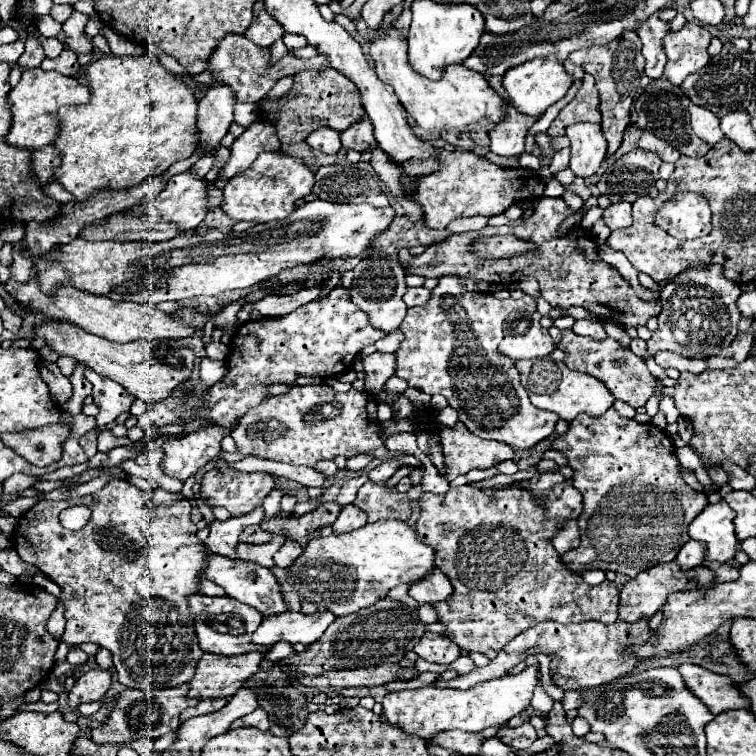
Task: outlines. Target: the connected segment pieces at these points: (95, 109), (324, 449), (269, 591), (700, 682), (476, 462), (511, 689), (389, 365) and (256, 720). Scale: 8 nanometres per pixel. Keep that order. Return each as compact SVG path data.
M152 51L140 57L102 57L90 63L84 75L90 81L92 97L86 105L58 109L60 129L54 141L54 147L62 159L60 167L54 169L54 179L68 193L72 193L78 203L84 203L92 193L98 191L120 191L136 187L152 175L162 175L172 163L184 161L196 151L198 99L188 85L174 79L174 75L160 65Z
M294 385L288 393L270 397L250 409L232 429L230 437L236 441L238 453L296 467L314 467L318 461L334 459L338 455L354 457L372 453L382 461L401 456L400 452L389 451L384 446L378 431L380 421L376 417L376 399L372 395L356 389L350 389L348 393L338 393L334 389L326 391L326 385Z
M206 553L206 571L202 571L202 575L210 581L214 581L216 585L220 585L230 597L258 609L262 615L274 615L274 613L284 613L288 611L280 587L272 575L270 569L258 565L258 563L250 563L250 561L240 561L240 559L230 559L224 555L216 555L216 553Z
M682 663L678 665L678 671L686 683L686 687L714 713L718 711L728 711L728 709L748 709L748 699L740 695L736 683L726 677L712 673L700 665L694 663Z
M460 421L454 427L440 427L436 433L440 437L444 463L448 467L446 479L450 481L468 473L470 469L486 469L498 461L514 457L514 449L510 445L498 441L482 441Z
M538 665L526 667L518 675L504 675L486 683L480 683L468 691L460 689L440 689L436 685L426 685L420 689L404 689L388 693L382 701L382 715L388 723L402 727L404 731L418 735L422 739L430 739L438 731L460 729L460 731L482 731L486 727L494 727L506 723L514 715L522 713L530 707L532 691L538 685Z
M372 353L368 357L362 357L364 373L366 373L366 391L378 393L384 383L394 375L396 371L396 355L394 353Z
M260 707L254 709L250 715L244 715L242 719L234 721L232 729L234 729L234 727L244 727L244 725L252 725L252 727L258 727L258 729L266 731L266 729L268 729L268 715L266 715L266 711L260 709Z

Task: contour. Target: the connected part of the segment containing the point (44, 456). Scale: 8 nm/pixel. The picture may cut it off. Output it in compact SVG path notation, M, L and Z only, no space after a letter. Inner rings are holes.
M52 425L22 433L6 433L2 441L12 447L18 455L38 467L46 467L60 459L62 441L68 437L68 425Z

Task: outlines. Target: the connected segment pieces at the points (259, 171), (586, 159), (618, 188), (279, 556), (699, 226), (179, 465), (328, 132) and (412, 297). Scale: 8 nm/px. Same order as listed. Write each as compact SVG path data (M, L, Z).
M262 153L252 167L226 183L222 211L234 221L280 221L296 209L296 199L306 197L312 191L312 185L314 173L302 163L302 159L280 153Z
M574 123L566 129L566 137L572 147L570 169L578 177L594 175L606 157L608 145L600 123Z
M632 149L624 153L608 171L600 175L598 189L612 203L628 201L634 203L638 197L650 195L650 187L660 179L660 159L656 153L644 149Z
M288 539L288 541L278 549L278 553L274 555L274 563L276 563L278 567L288 567L300 553L302 553L302 547L300 547L296 541Z
M680 193L656 215L656 225L678 239L696 239L710 233L710 205L698 193Z
M206 425L198 431L186 433L180 439L166 441L162 471L180 481L188 479L192 473L196 473L200 467L220 455L220 441L224 435L228 435L228 429L222 429L218 425Z
M318 127L318 131L312 131L306 139L306 143L312 147L312 149L318 149L322 153L336 153L342 145L340 145L340 139L338 139L338 131L330 129L330 127Z
M408 287L402 299L404 299L404 303L406 303L408 307L416 307L416 305L426 303L428 297L430 297L430 291L428 291L426 287Z

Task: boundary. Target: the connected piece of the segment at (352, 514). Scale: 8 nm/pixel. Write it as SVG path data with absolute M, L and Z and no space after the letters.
M344 505L338 519L334 521L332 529L336 533L346 533L346 531L352 531L352 529L358 529L366 523L366 513L354 505Z

